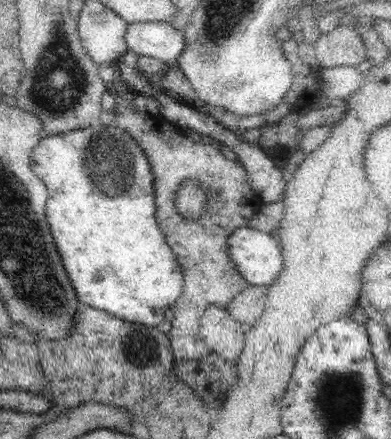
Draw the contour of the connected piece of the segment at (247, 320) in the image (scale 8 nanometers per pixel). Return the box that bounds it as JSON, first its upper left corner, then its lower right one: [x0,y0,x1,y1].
[227,285,268,327]

